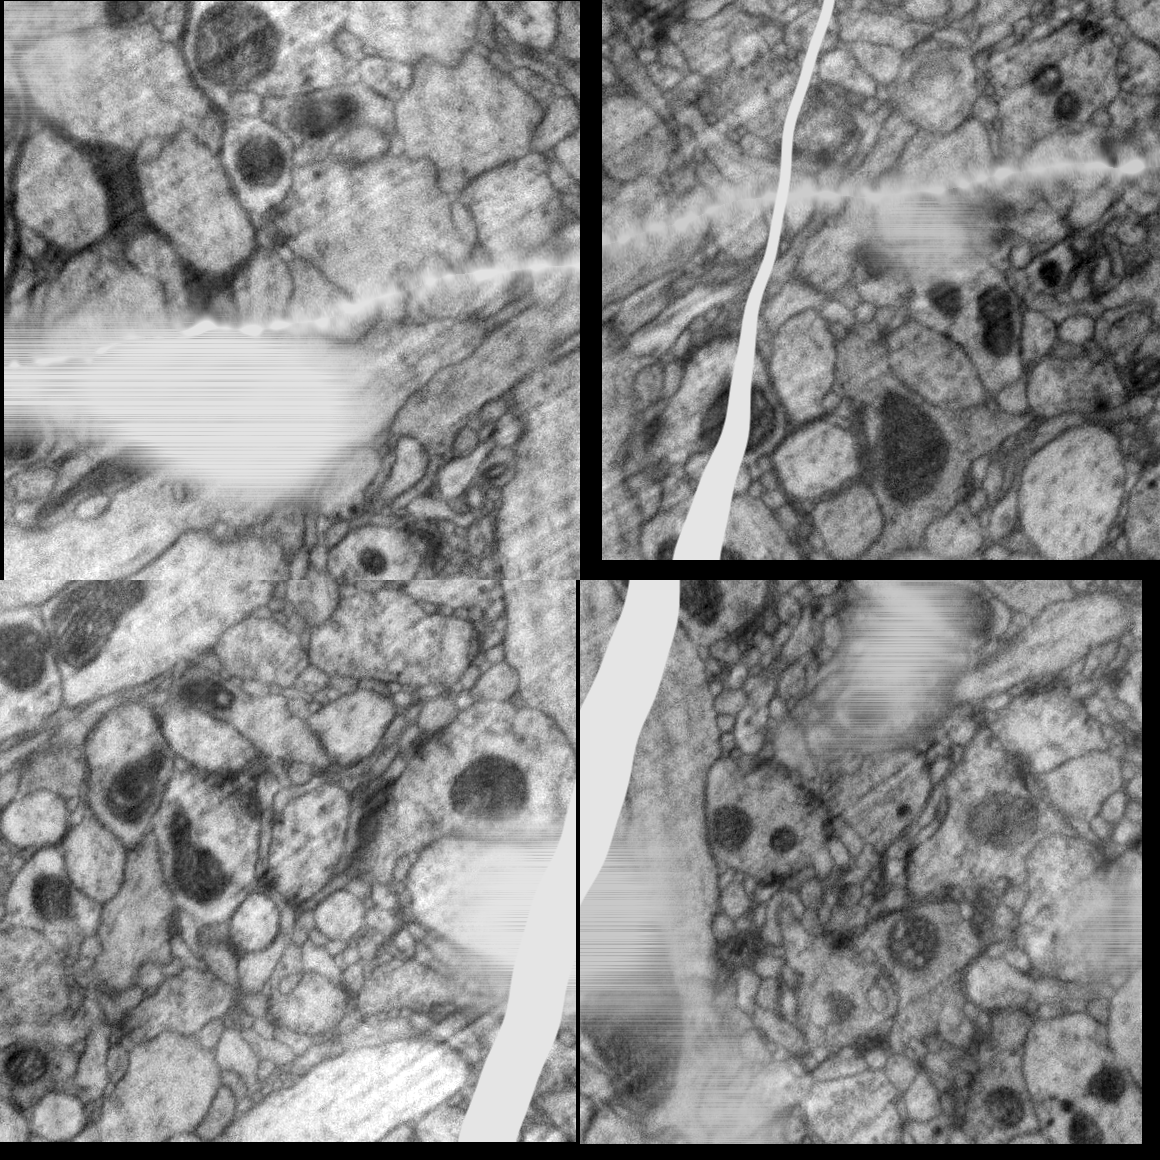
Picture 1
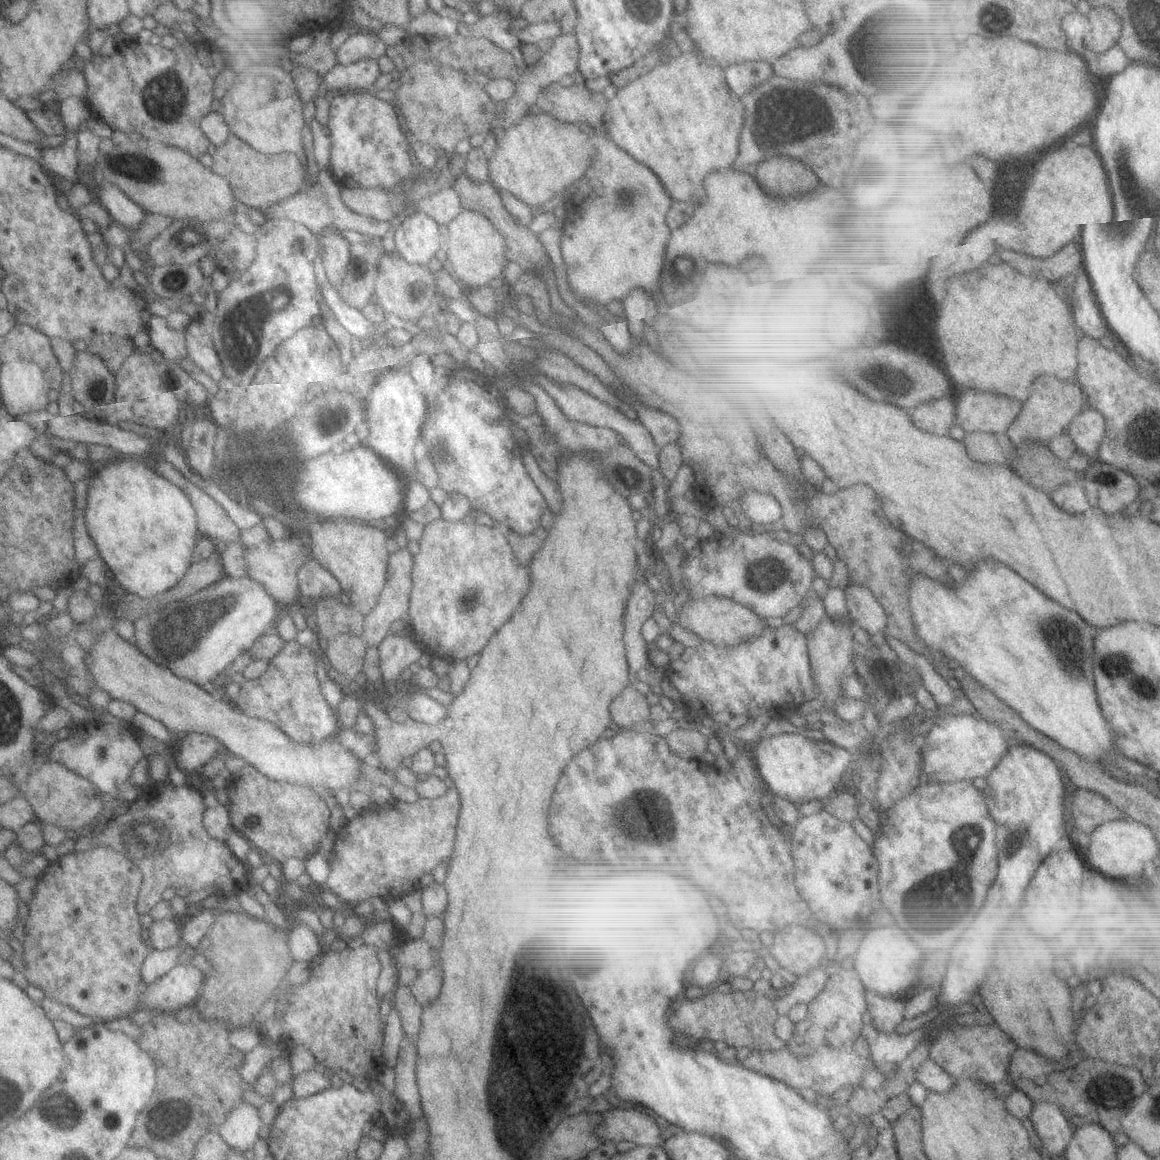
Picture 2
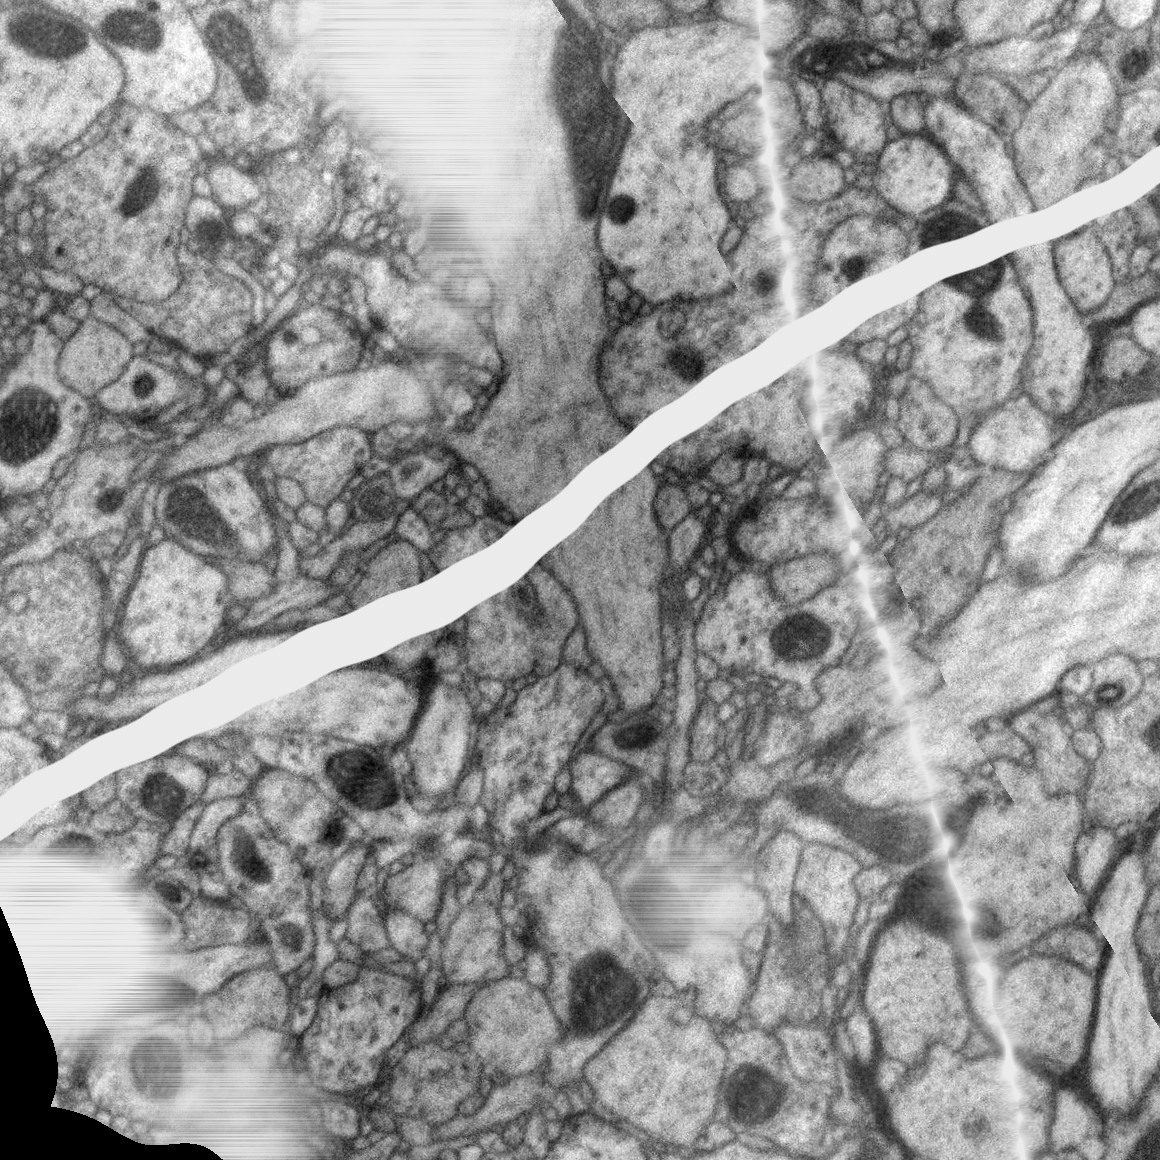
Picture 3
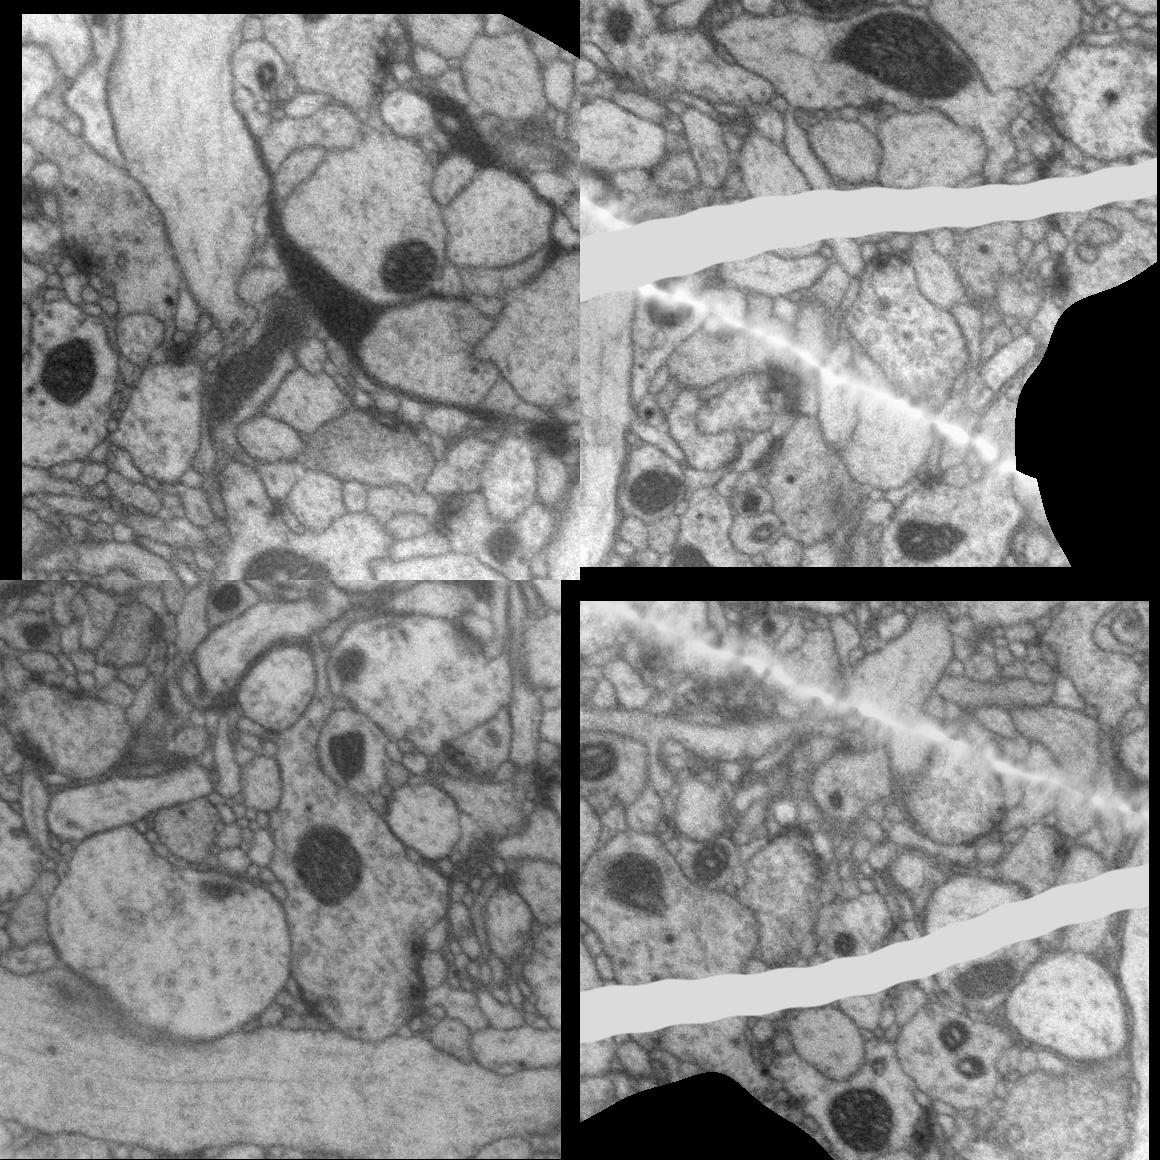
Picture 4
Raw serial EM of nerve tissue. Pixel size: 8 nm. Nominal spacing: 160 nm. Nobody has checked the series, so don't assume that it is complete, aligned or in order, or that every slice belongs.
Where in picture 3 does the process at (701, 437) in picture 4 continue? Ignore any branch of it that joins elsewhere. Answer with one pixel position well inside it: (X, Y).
(203, 850)

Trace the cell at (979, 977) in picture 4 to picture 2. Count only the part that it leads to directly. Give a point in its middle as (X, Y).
(197, 638)

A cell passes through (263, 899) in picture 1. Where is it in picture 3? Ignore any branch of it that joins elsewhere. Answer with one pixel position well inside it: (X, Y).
(913, 175)

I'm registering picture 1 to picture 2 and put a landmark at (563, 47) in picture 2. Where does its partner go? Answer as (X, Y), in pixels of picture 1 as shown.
(616, 31)

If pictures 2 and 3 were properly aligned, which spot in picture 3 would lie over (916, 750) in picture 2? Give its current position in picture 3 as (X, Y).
(938, 420)

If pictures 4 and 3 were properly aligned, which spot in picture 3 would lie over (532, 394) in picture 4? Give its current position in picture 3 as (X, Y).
(897, 1095)

